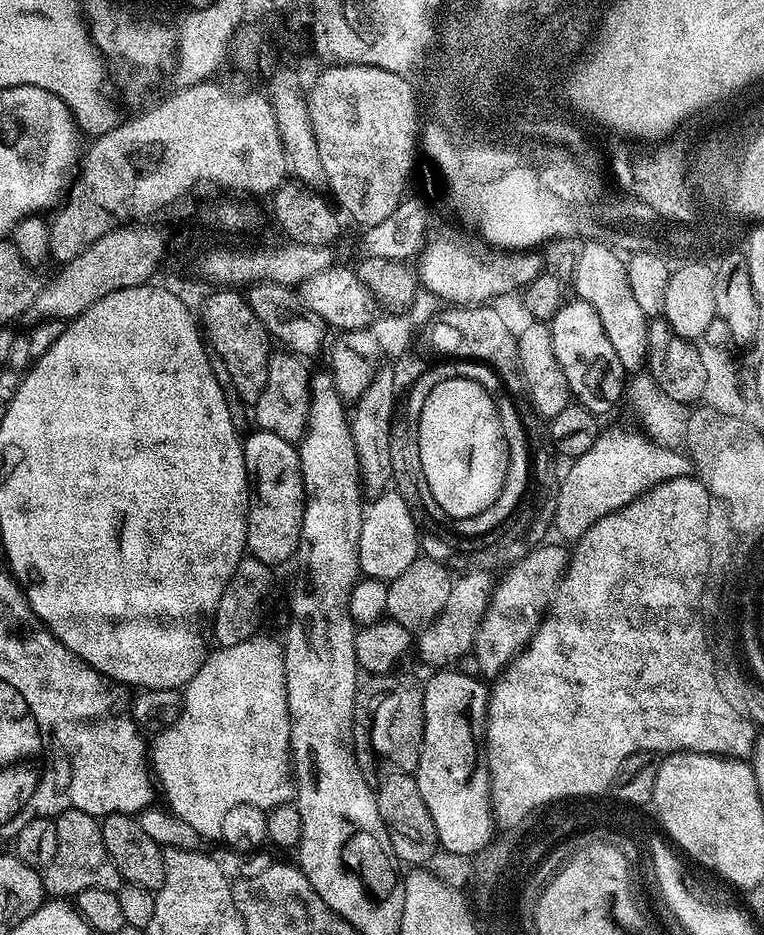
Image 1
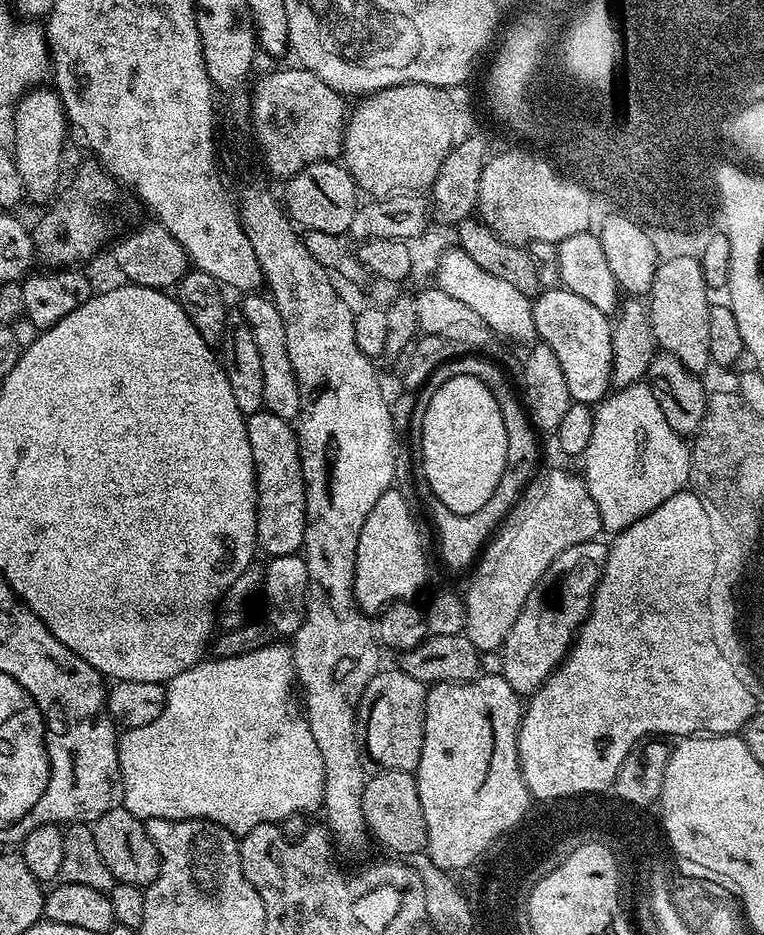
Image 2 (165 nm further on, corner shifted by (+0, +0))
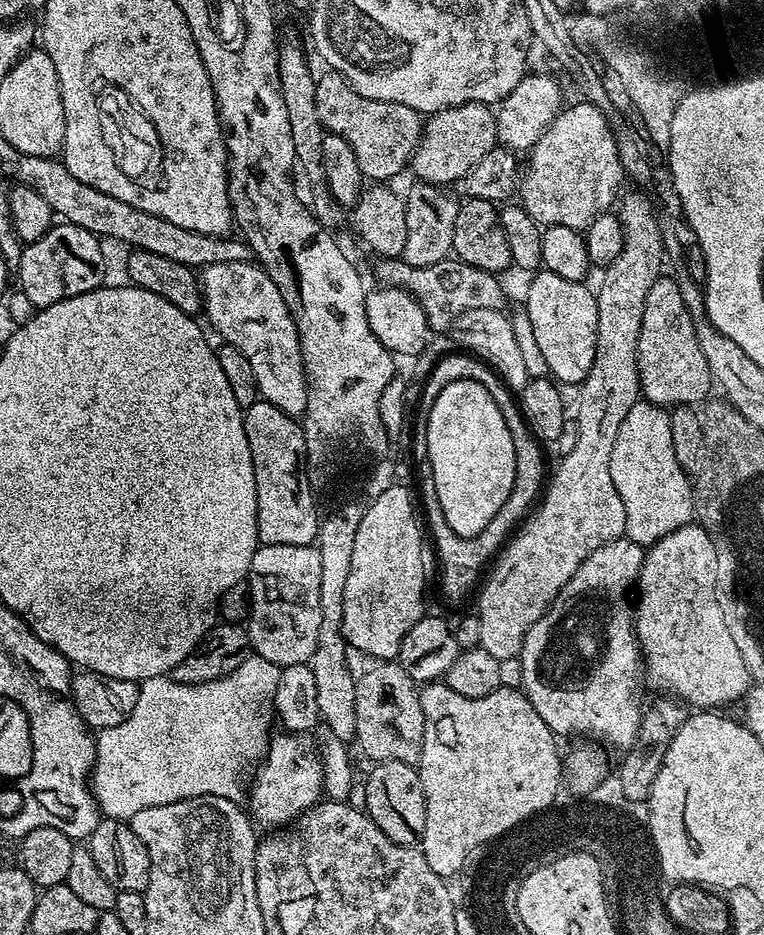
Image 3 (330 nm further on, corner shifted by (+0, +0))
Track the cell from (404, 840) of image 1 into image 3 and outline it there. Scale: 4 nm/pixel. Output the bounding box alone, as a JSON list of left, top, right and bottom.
[363,762,426,845]

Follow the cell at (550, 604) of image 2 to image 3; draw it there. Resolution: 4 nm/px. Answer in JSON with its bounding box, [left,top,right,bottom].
[519,538,645,750]

